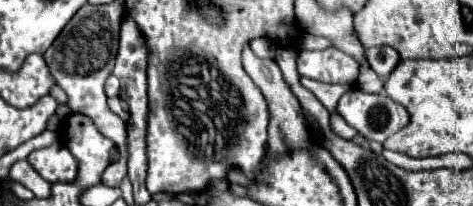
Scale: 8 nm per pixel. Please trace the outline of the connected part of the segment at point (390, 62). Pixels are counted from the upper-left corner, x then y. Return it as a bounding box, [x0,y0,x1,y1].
[368,46,400,78]

